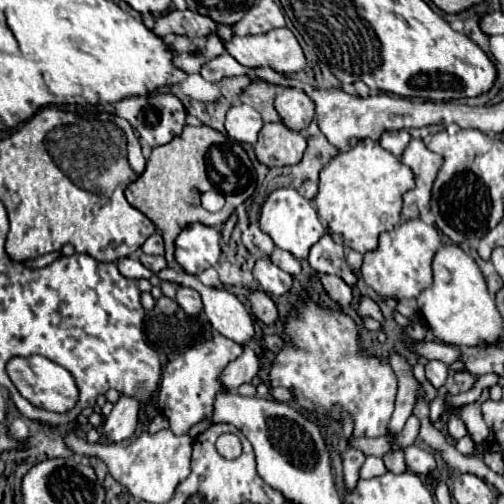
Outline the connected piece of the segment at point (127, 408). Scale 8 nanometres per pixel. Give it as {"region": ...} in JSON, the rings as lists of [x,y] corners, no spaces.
{"region":[[[121,396],[101,428],[101,434],[107,438],[107,442],[129,440],[137,426],[137,412],[139,412],[139,402],[135,398]]]}

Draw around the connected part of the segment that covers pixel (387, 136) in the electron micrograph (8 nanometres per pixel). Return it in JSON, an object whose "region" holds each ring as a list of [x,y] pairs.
{"region":[[[387,130],[387,132],[383,132],[383,136],[379,138],[381,146],[383,146],[385,150],[389,150],[391,154],[395,154],[395,156],[401,156],[401,152],[407,148],[409,140],[411,140],[411,136],[409,136],[407,130]]]}

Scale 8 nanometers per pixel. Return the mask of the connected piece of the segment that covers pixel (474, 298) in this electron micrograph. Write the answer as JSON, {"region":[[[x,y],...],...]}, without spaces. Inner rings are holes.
{"region":[[[457,244],[437,250],[433,258],[433,284],[417,296],[417,306],[427,320],[431,332],[453,346],[489,346],[503,334],[501,314],[495,298],[487,290],[487,282],[479,264],[465,254]]]}

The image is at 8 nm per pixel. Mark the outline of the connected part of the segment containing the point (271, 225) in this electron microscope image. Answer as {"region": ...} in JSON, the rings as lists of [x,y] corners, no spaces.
{"region":[[[279,188],[275,192],[269,194],[269,198],[263,204],[261,210],[261,218],[259,218],[261,230],[267,232],[277,248],[289,250],[291,254],[295,254],[299,260],[305,260],[309,256],[309,250],[315,242],[319,242],[319,238],[325,234],[325,228],[315,212],[315,208],[311,206],[309,200],[305,200],[297,190],[293,188]]]}

